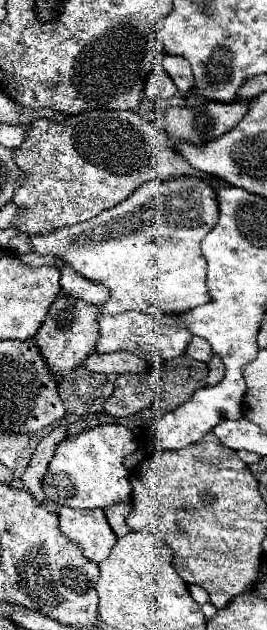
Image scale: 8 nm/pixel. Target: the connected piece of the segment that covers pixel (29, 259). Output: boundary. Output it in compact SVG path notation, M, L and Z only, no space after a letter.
M25 254L25 256L17 256L17 258L21 258L21 262L25 262L25 264L29 264L29 266L43 266L43 264L59 264L61 262L61 258L57 258L57 256L53 256L53 254L49 254L49 256L41 256L41 254Z

